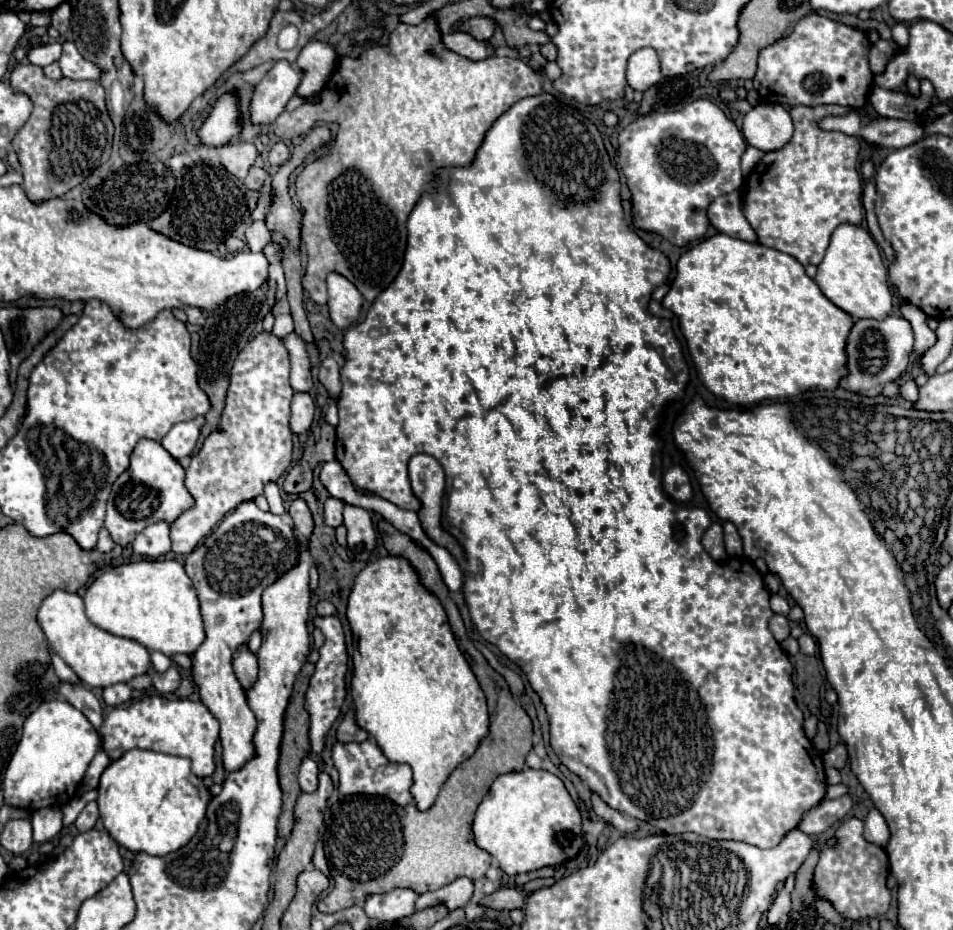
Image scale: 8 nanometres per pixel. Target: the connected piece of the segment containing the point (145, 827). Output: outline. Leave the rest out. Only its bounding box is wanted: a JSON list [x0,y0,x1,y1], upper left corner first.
[96,749,212,855]

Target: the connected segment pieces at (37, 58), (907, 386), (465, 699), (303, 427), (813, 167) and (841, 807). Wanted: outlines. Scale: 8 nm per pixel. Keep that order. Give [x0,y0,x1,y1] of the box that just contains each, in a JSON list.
[[28,41,62,67],[900,379,918,403],[346,557,488,811],[290,393,316,435],[742,107,866,265],[798,795,852,835]]

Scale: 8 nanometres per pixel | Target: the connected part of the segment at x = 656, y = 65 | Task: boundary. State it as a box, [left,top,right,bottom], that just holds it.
[626,47,662,91]

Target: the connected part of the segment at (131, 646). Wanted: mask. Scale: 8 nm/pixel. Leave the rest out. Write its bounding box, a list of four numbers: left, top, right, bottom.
[38,589,150,687]

